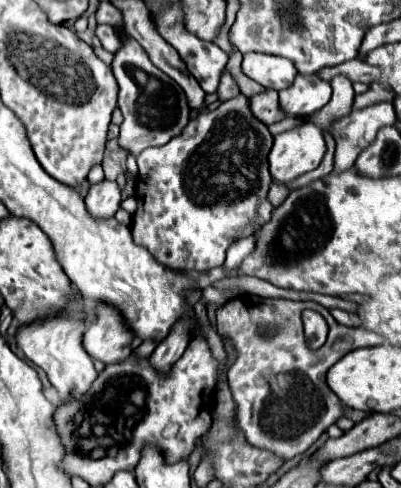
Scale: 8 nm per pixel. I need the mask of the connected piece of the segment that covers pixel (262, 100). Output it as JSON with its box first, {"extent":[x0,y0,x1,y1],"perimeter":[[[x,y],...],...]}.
{"extent":[250,90,284,124],"perimeter":[[[264,90],[262,94],[256,94],[250,98],[250,110],[252,114],[264,122],[264,124],[274,124],[284,118],[278,106],[278,92],[276,90]]]}

